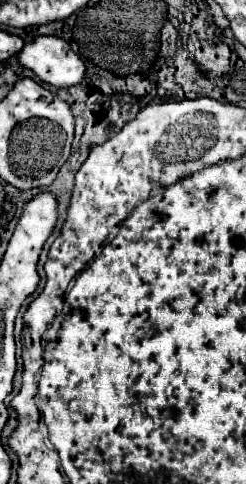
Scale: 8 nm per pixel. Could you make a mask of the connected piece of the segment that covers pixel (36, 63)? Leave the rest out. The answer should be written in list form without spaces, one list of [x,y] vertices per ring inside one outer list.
[[[37,36],[21,48],[17,60],[21,66],[33,70],[43,82],[57,88],[75,86],[85,78],[83,60],[57,36]]]

